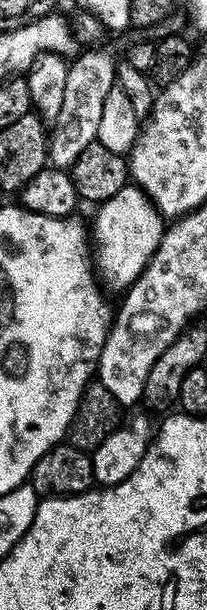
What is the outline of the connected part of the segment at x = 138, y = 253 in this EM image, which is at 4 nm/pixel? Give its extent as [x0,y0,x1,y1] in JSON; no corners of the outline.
[90,185,166,292]

